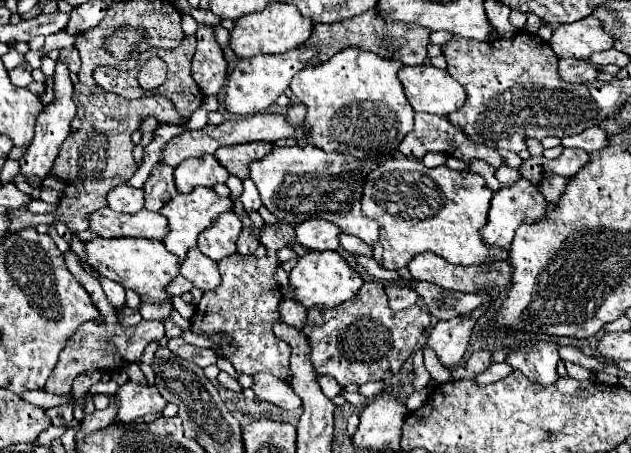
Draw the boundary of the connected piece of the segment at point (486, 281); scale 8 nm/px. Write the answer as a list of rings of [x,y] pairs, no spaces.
[[[431,252],[413,256],[407,268],[417,280],[433,282],[445,290],[457,292],[479,292],[491,286],[499,286],[501,290],[505,290],[511,278],[509,262],[495,262],[491,266],[455,266]]]

